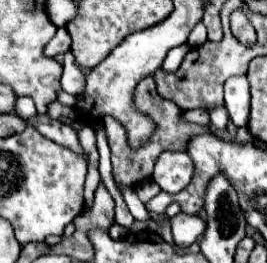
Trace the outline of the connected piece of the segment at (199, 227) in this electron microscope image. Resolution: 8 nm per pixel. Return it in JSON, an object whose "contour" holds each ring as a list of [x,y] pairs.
{"contour":[[[178,213],[176,217],[170,219],[172,225],[172,235],[174,235],[174,243],[178,247],[190,247],[192,243],[198,243],[198,239],[204,235],[206,231],[206,223],[202,221],[202,217],[198,215],[186,215],[186,213]]]}

